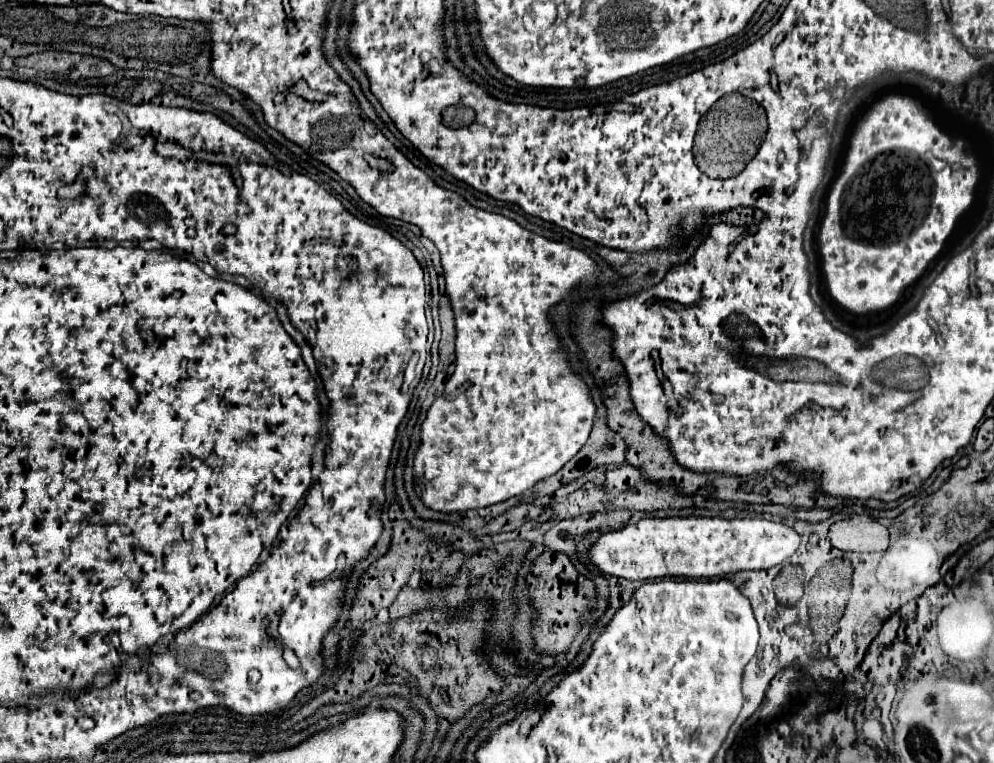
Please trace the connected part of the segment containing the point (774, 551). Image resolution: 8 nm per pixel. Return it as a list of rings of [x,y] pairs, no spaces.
[[[668,517],[642,519],[620,531],[600,535],[598,543],[590,547],[590,559],[602,573],[632,581],[652,581],[660,577],[714,579],[738,571],[780,565],[798,549],[798,545],[798,533],[780,521]]]

